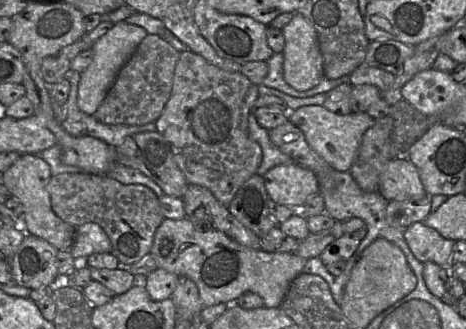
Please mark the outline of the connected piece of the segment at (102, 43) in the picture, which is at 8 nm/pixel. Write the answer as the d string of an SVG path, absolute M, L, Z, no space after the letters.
M123 20L114 24L112 28L93 43L93 60L80 73L78 84L77 105L81 111L89 115L93 115L97 111L114 83L118 72L130 59L147 34L147 31L143 27L127 23Z

